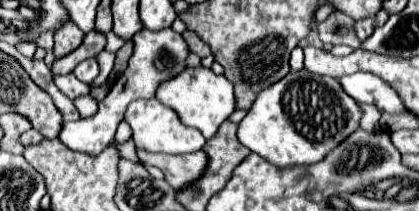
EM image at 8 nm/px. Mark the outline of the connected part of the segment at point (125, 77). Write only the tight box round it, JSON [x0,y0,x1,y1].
[60,28,190,154]

